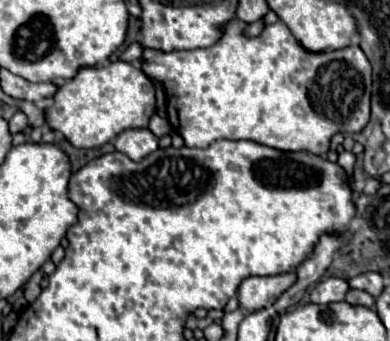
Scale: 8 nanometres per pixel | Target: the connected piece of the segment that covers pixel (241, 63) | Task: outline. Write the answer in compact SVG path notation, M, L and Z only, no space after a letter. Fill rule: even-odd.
M234 18L226 26L224 36L210 48L188 52L144 50L142 70L162 84L168 100L168 120L184 138L186 146L206 148L218 138L228 138L252 140L284 152L310 152L316 156L326 156L330 138L334 134L346 134L348 130L350 134L356 134L368 124L372 68L360 46L346 46L342 50L316 54L302 48L282 20L266 26L256 38L246 38L242 34L244 26L246 24L242 20Z

